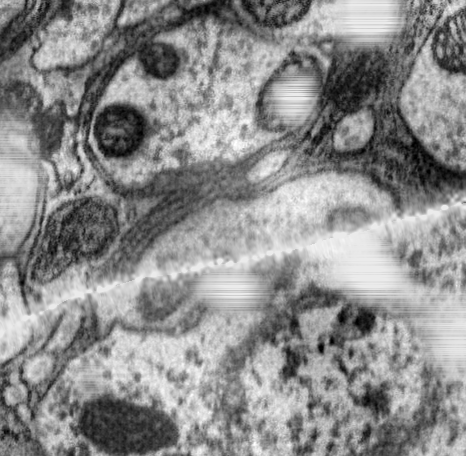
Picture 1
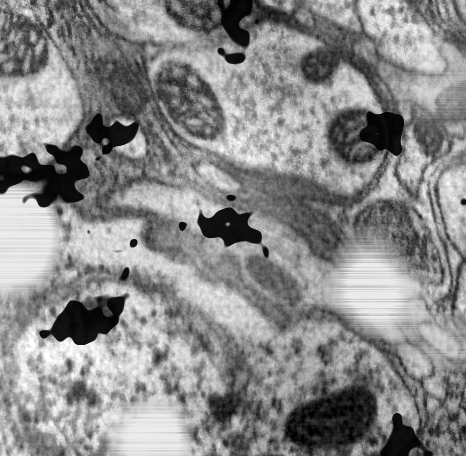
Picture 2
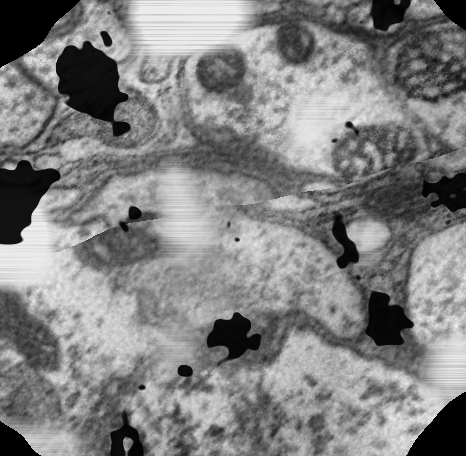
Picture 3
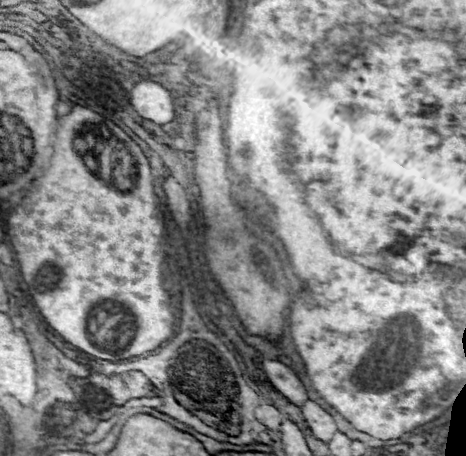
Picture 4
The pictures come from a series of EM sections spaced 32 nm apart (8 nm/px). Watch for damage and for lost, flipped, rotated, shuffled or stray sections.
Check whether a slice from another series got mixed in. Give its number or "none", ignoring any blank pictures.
none

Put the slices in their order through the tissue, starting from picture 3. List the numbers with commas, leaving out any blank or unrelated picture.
3, 1, 2, 4

